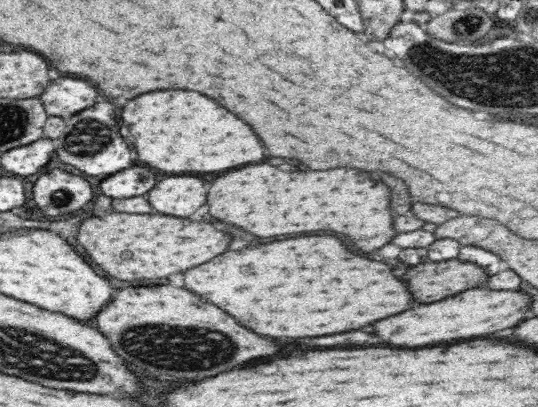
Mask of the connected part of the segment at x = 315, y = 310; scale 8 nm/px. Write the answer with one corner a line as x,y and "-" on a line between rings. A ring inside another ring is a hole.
301,236
219,254
219,258
187,270
183,274
183,288
199,294
207,302
217,304
235,320
243,322
243,326
255,330
261,336
313,338
361,328
411,308
413,298
405,282
401,282
391,272
393,268
383,262
355,256
341,244
341,240
333,236

